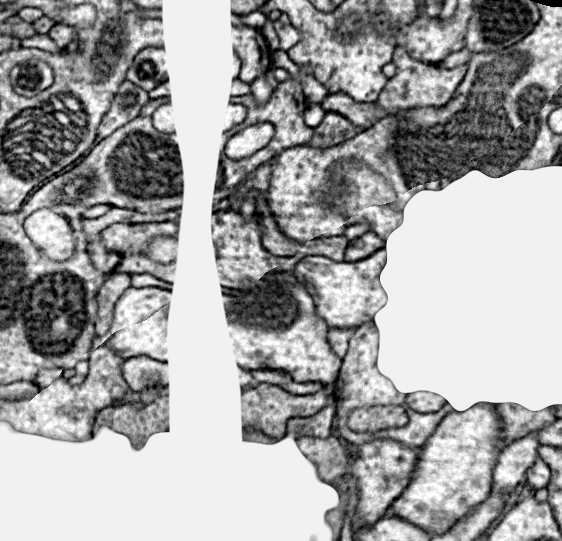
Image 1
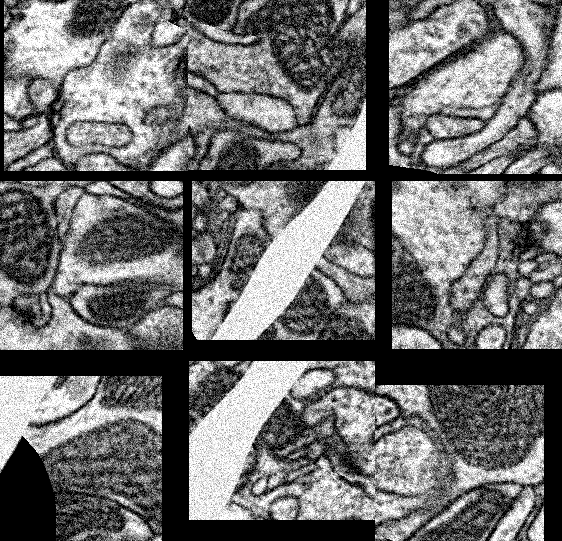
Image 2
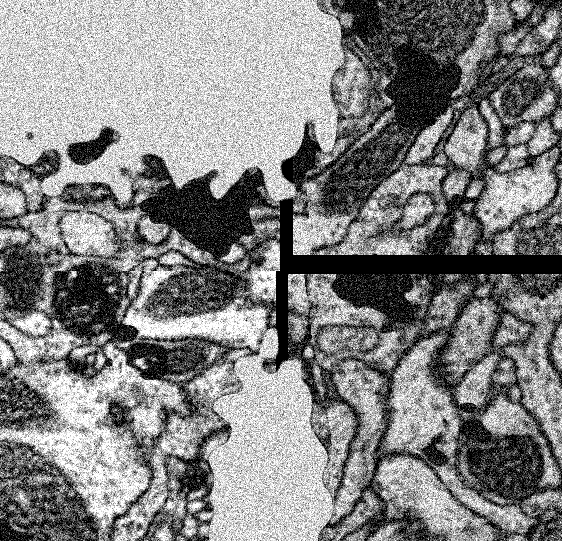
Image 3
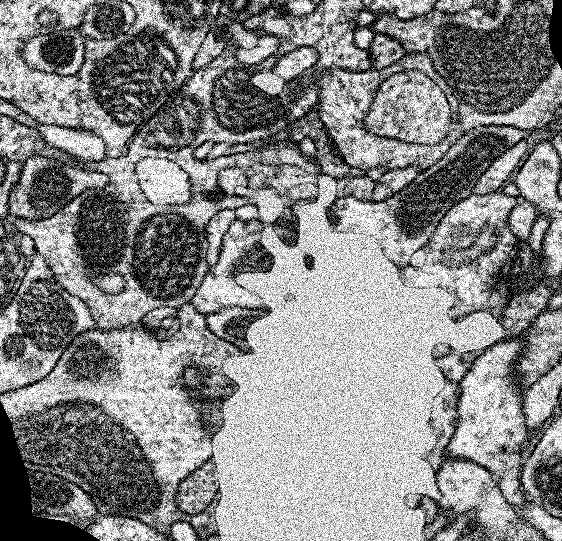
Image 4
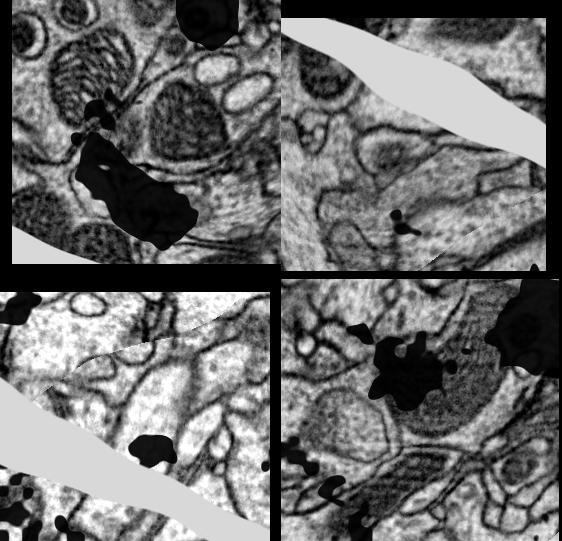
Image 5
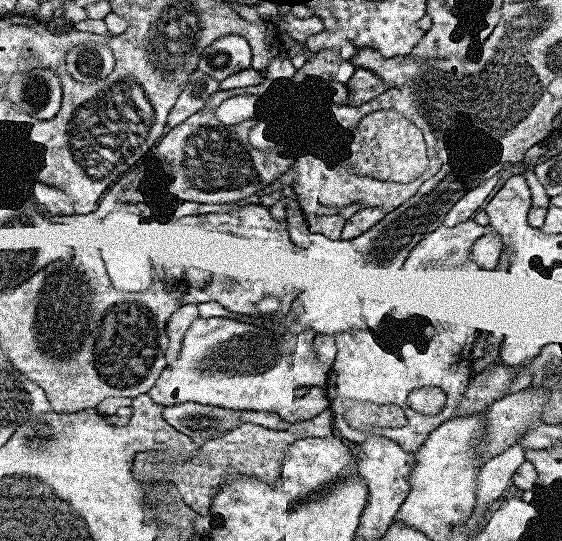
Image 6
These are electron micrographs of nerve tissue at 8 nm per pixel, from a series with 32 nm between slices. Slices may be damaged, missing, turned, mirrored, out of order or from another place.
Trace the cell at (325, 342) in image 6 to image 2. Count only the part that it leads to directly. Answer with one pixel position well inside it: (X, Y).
(42, 96)

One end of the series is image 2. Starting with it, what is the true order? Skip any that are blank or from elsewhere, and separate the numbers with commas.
2, 3, 4, 6, 5, 1

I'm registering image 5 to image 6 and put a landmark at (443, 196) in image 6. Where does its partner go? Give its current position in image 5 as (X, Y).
(401, 482)

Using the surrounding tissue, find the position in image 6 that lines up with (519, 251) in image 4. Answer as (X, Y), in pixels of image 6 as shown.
(480, 335)

